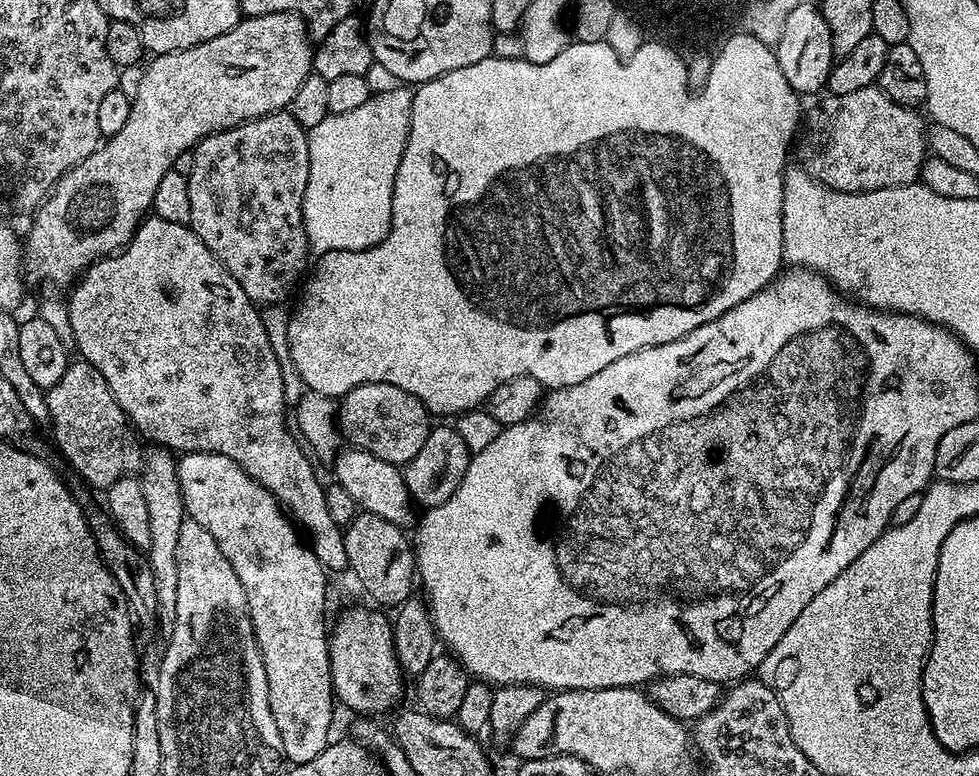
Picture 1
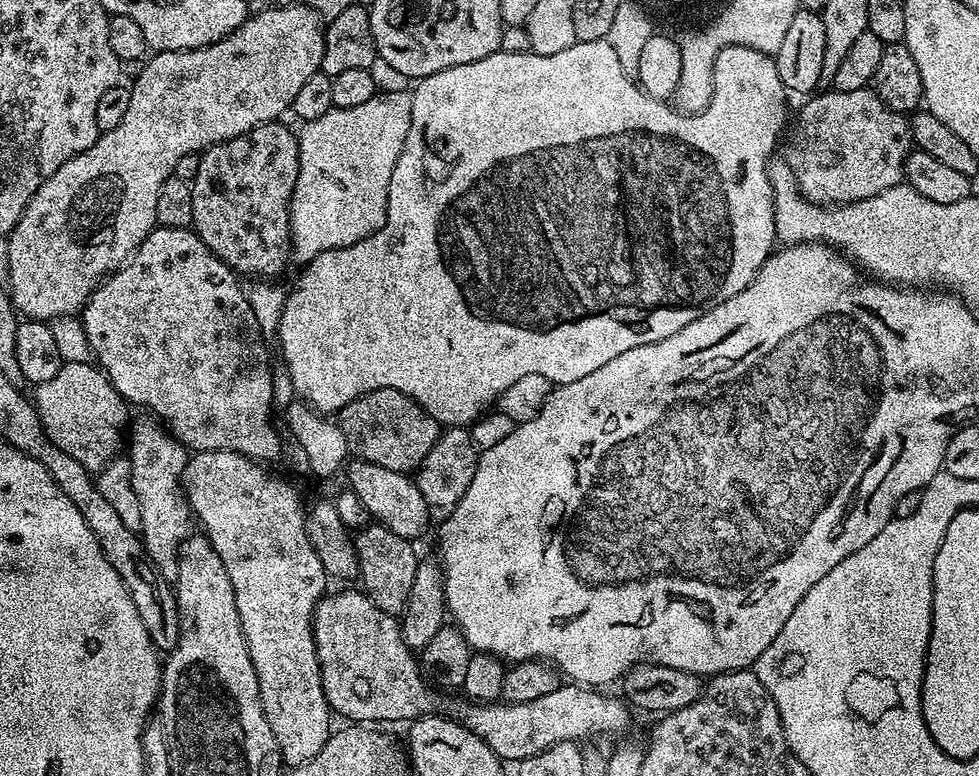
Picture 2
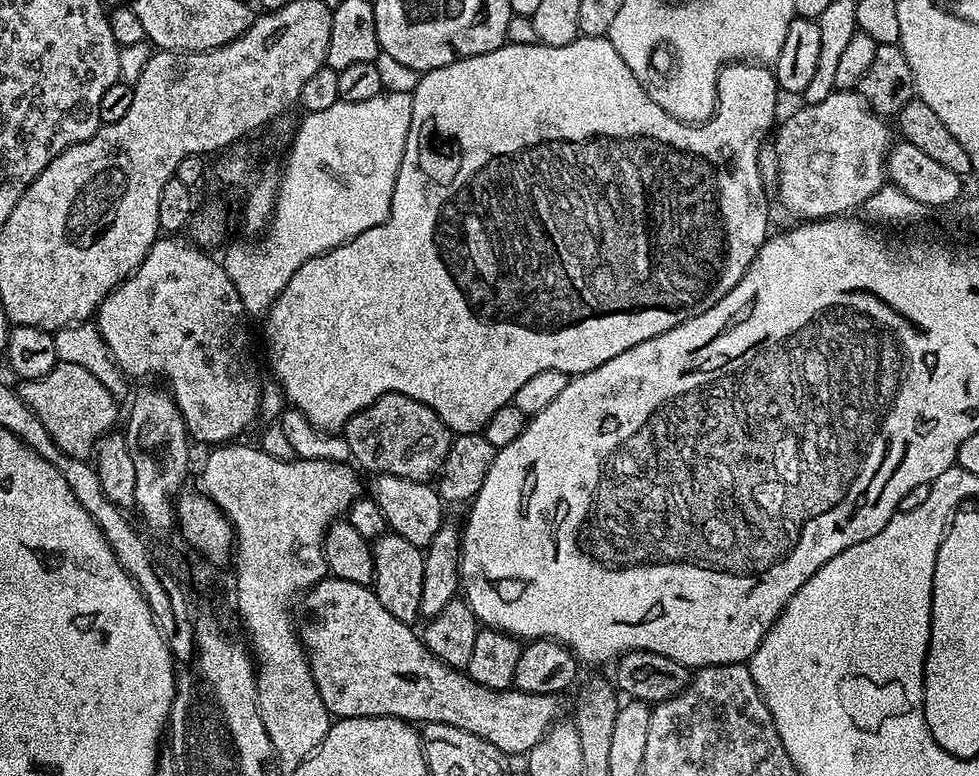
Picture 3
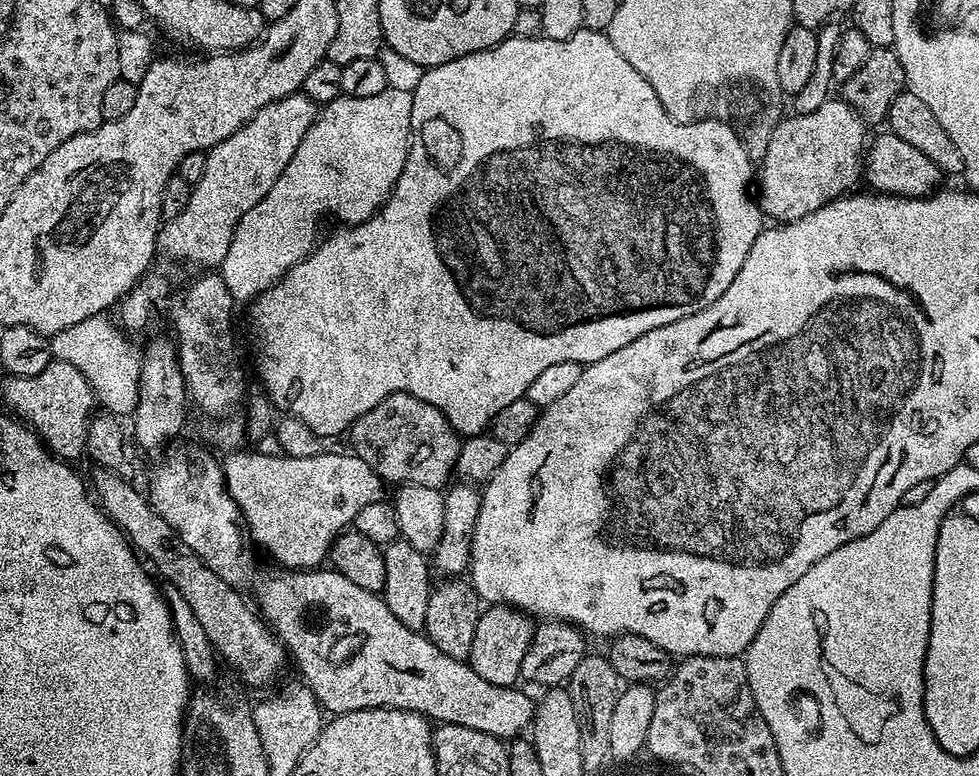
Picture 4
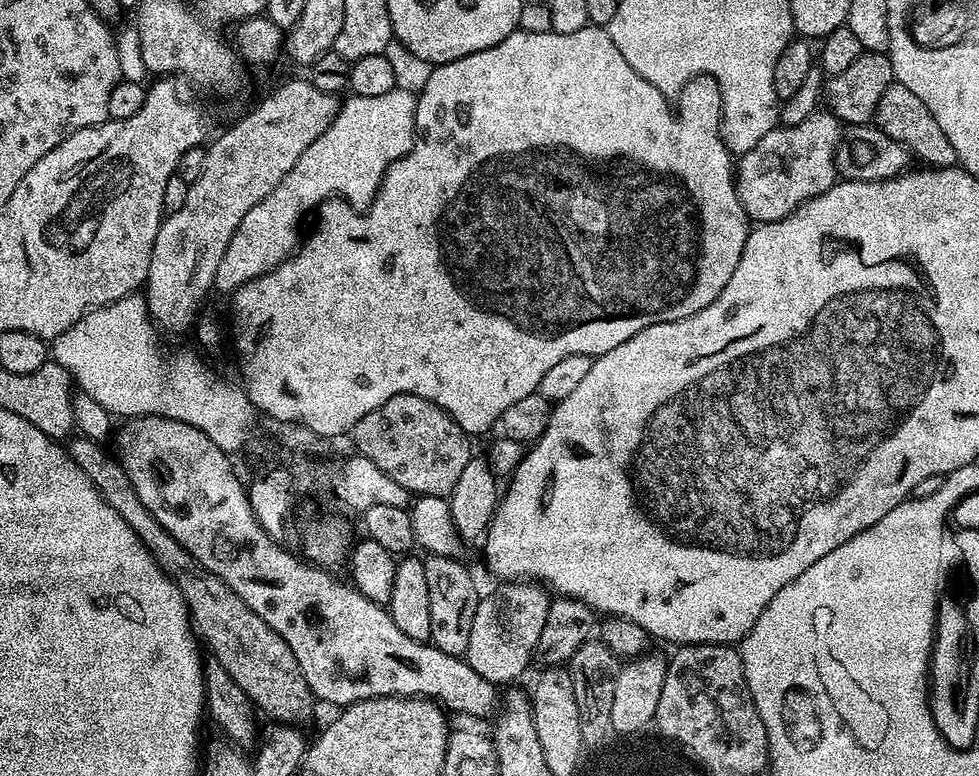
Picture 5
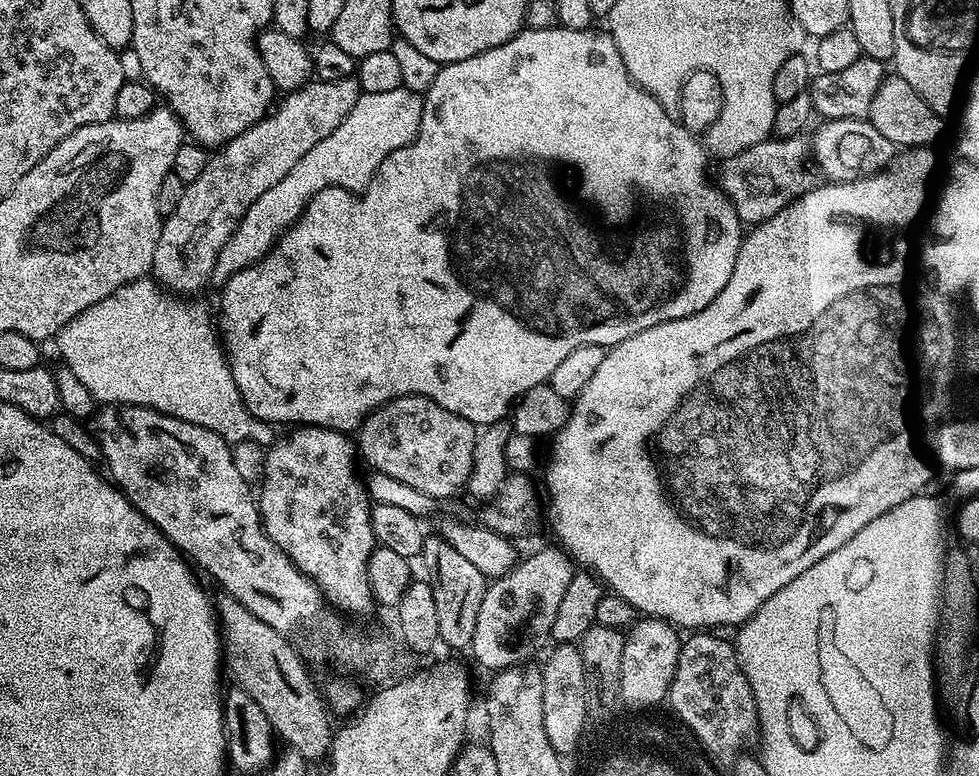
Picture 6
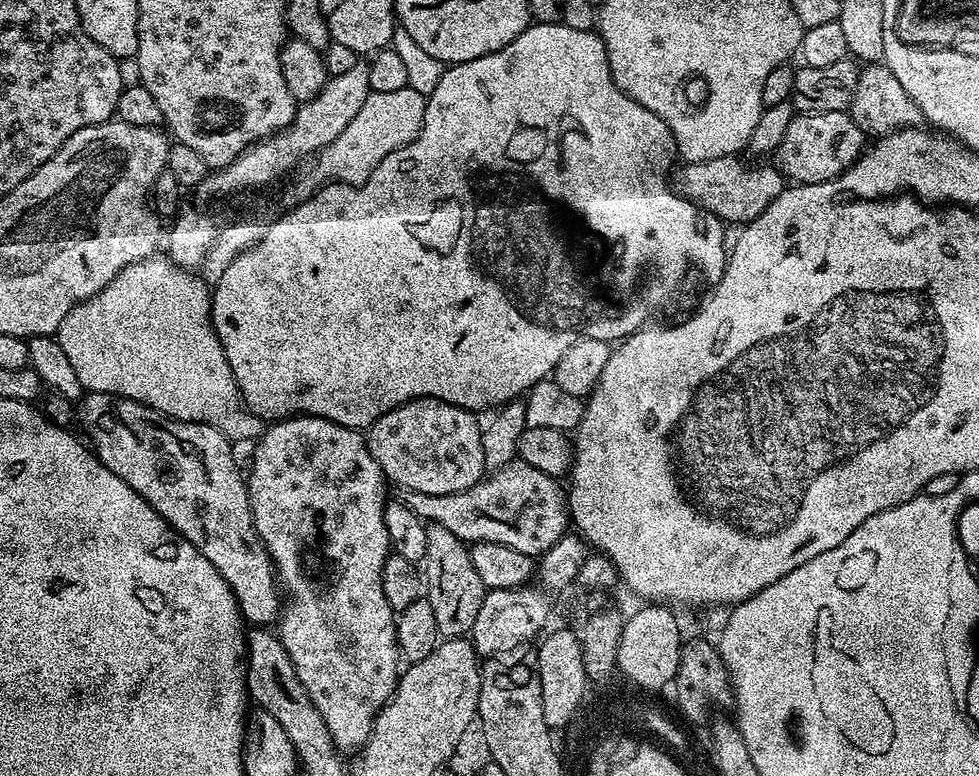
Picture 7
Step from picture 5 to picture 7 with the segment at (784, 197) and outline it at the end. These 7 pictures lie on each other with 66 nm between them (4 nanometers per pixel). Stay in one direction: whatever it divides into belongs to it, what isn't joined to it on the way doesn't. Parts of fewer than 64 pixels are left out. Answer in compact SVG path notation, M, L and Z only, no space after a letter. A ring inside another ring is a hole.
M739 155L710 158L697 164L685 163L674 184L681 196L705 212L713 212L729 225L743 226L758 218L786 187L779 167L768 164L747 164Z

